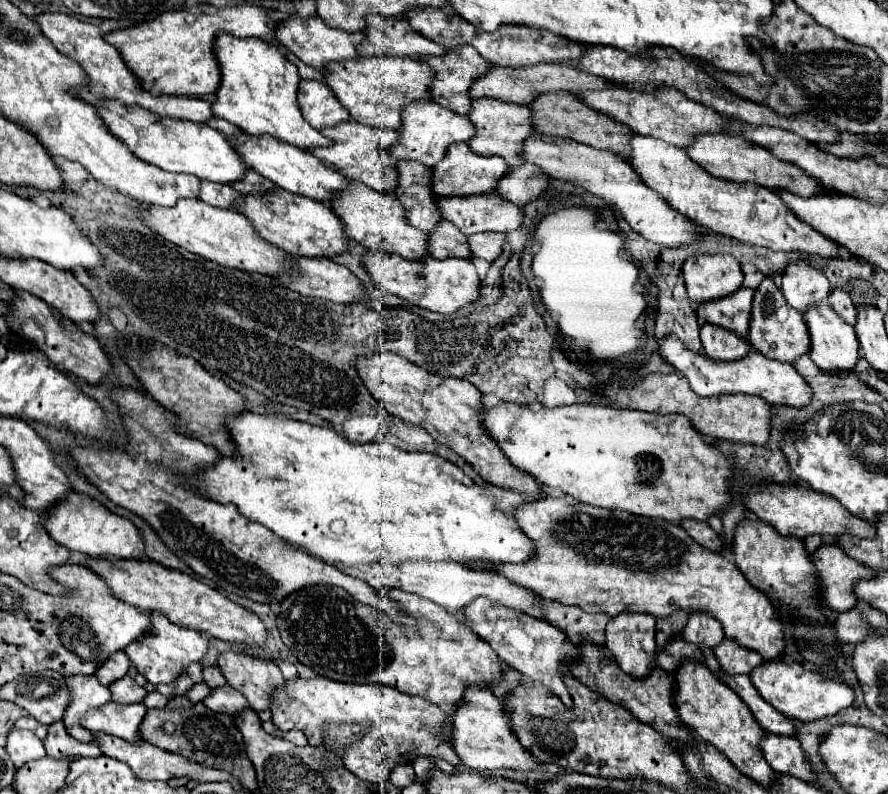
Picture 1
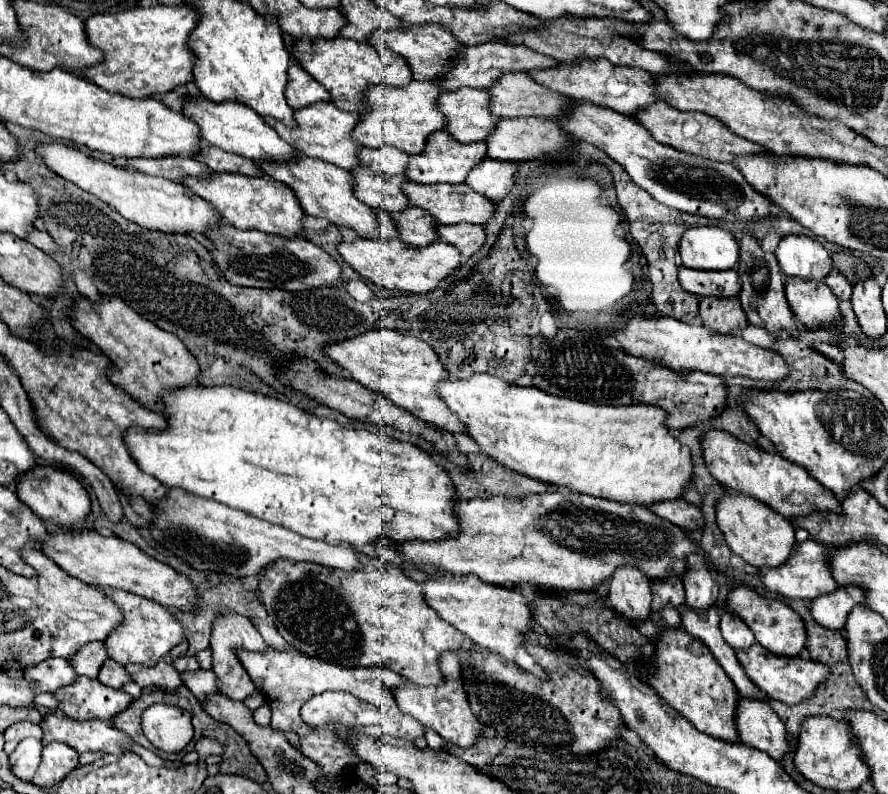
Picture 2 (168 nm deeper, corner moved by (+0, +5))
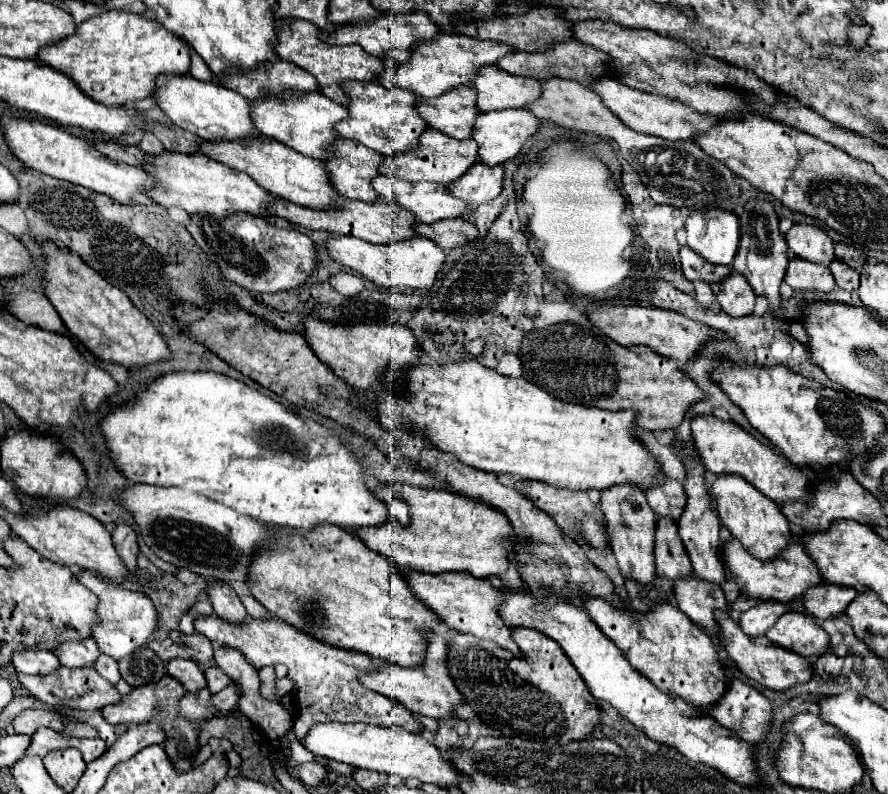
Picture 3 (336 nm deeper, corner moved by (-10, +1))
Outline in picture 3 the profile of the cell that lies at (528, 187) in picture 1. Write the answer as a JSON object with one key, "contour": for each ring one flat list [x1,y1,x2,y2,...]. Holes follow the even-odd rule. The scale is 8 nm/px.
{"contour":[[476,162,462,178,452,182,448,190,452,196,468,200,472,206,480,206,484,202,494,200,502,192,502,180,504,180,504,168,502,166,488,166]]}

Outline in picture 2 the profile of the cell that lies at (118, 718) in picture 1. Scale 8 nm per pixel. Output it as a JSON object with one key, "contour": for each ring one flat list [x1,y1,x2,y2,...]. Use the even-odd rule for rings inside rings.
{"contour":[[76,676,74,684,58,688,54,692,54,698,58,700,58,708,64,712,64,716,80,722,94,718,110,720,132,700,132,696,124,690,108,688,98,680,86,676]]}

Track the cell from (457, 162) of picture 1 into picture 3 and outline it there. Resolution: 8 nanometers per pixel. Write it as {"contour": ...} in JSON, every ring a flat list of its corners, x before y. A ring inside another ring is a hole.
{"contour":[[428,128,424,132,424,136,420,136,420,148,418,150,384,158,382,172,386,176,402,178,408,182,426,180,426,182,438,182,438,184,448,186,448,184,456,182,456,176,464,176,464,172,468,172,468,168,472,168,472,164,476,164,476,162,478,162,476,140,472,140,472,138,456,140,456,138,450,138,442,132,436,132,434,128]]}

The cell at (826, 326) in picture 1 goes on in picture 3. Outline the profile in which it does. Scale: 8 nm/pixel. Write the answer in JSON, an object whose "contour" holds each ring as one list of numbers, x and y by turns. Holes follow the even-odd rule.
{"contour":[[800,258,790,260,784,282,788,282,794,290,800,290,800,292,828,294,828,292,832,292,836,288,834,276,832,276,828,266,810,264,810,262,800,260]]}

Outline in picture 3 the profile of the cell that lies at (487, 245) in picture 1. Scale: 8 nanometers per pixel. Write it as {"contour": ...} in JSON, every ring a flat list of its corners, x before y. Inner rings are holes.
{"contour":[[438,220,436,224,416,224,414,230,444,250,466,246,478,238,478,228,466,220]]}

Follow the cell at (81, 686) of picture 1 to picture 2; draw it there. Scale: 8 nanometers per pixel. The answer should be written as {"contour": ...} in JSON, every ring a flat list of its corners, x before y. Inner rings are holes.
{"contour":[[48,658,42,664,24,668,24,678,30,684,36,684,34,690,40,692,56,692,58,688,72,684,76,680,74,668,70,668,64,658]]}

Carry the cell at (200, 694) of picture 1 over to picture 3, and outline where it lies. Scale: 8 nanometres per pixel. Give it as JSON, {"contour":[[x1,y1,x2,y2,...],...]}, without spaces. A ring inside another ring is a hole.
{"contour":[[150,648,138,650,130,658,120,660,118,668,120,668,122,678,134,688,146,686,150,682,158,682,160,678,168,676,166,664]]}

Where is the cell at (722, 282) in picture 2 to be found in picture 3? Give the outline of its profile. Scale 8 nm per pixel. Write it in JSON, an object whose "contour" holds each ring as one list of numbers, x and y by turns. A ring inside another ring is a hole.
{"contour":[[688,246,680,250,680,262,686,280,690,282,706,282,706,284,716,284,720,280,726,280,732,274,730,266,714,266,708,264,706,260,700,260,696,252,692,252]]}

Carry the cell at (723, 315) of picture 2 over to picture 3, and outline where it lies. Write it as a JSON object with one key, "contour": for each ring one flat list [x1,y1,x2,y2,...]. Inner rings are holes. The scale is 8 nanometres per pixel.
{"contour":[[732,272,734,276,728,276,724,282,712,284,712,292,720,304,720,308,728,316,750,316,754,312,756,294,752,292,750,284,744,280,744,276]]}

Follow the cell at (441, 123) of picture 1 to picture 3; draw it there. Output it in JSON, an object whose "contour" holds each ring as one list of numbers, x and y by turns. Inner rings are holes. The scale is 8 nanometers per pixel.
{"contour":[[346,82,344,90,350,96,350,116,336,124,336,132,342,138,356,140,384,156,412,152,418,148,418,140,428,130,428,124,424,118,420,118,420,114,416,114,414,106,420,102,420,98,414,96,412,90,404,90,394,84,384,88,380,82]]}

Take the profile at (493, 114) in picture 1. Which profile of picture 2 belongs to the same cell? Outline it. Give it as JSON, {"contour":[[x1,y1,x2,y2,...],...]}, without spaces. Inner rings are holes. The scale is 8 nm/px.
{"contour":[[458,88,454,92,442,92,436,100,438,110,446,118,446,130,458,142,484,140,496,118,488,110,490,96,486,90]]}

